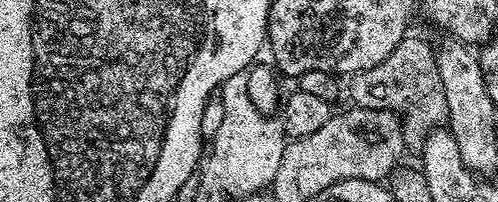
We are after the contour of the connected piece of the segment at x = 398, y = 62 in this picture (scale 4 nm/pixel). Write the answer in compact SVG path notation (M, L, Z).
M404 40L373 68L350 75L351 98L361 110L394 110L403 120L403 141L408 151L422 151L423 143L448 121L445 88L438 71L436 47Z

